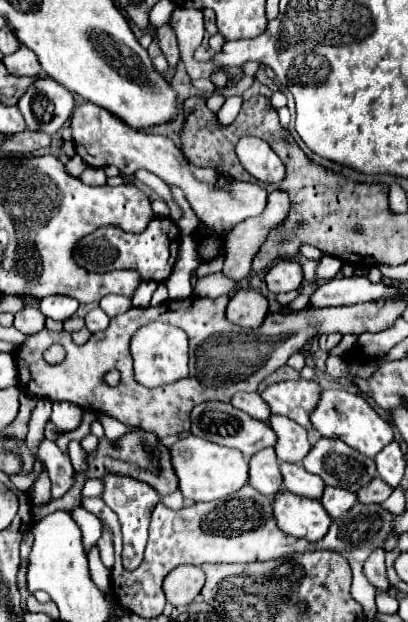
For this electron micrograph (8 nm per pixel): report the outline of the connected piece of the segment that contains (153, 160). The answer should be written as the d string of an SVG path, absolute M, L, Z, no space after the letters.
M81 103L79 107L75 107L71 115L71 133L73 133L77 155L91 167L115 165L121 171L121 175L127 175L127 177L133 175L137 169L147 169L157 177L161 177L165 183L171 183L183 189L199 221L205 227L213 229L217 235L225 235L237 223L249 217L257 217L265 211L265 205L267 205L265 187L231 179L223 189L215 191L213 189L215 175L217 175L215 169L199 169L191 165L171 139L161 135L145 135L141 131L129 129L127 125L123 125L123 121L119 121L103 107L97 107L93 103Z

